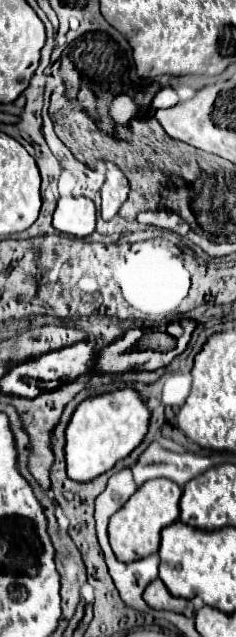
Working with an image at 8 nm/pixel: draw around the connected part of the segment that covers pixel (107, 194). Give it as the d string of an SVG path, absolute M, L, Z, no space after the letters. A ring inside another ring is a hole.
M107 166L105 182L101 186L101 216L103 220L111 220L123 202L127 200L129 182L117 166Z

